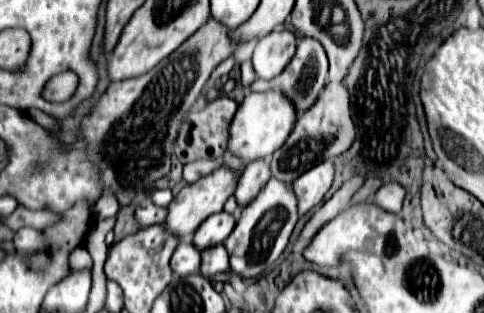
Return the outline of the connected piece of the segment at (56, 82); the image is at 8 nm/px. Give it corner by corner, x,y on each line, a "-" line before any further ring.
61,72
59,76
53,76
47,82
47,88
43,88
42,96
52,102
64,102
75,94
75,88
79,86
79,78
75,72

